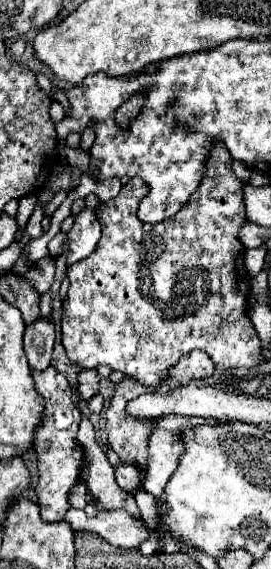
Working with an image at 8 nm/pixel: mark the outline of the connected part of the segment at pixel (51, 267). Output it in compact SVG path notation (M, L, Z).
M51 256L37 260L37 262L25 272L25 278L27 278L29 282L33 282L33 288L35 288L39 294L49 292L49 288L51 288L51 284L53 284L53 278L55 278L55 260L53 260Z

